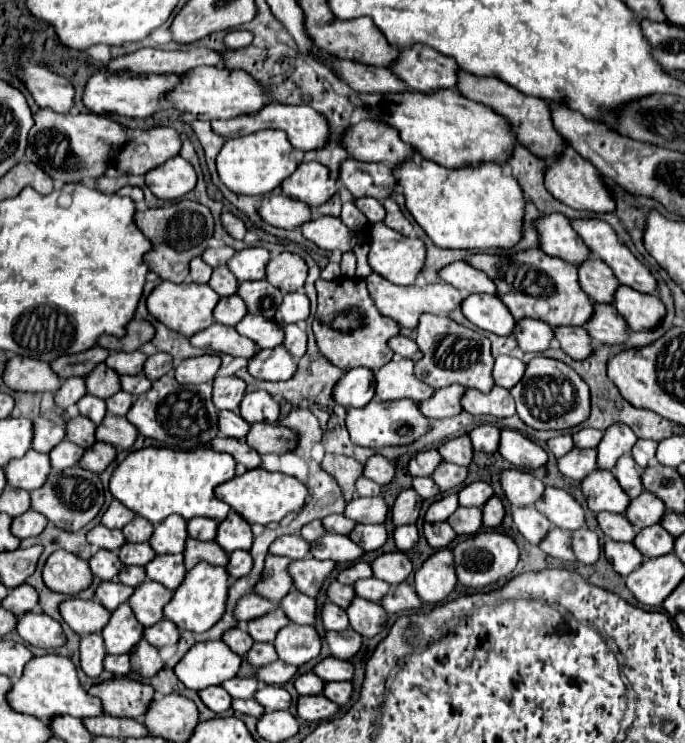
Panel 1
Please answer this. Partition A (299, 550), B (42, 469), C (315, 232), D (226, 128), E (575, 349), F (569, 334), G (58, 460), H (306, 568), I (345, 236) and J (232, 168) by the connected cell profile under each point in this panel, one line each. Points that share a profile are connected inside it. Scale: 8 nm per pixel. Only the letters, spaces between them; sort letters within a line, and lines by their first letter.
A
B
C I
D
E F
G
H
J

